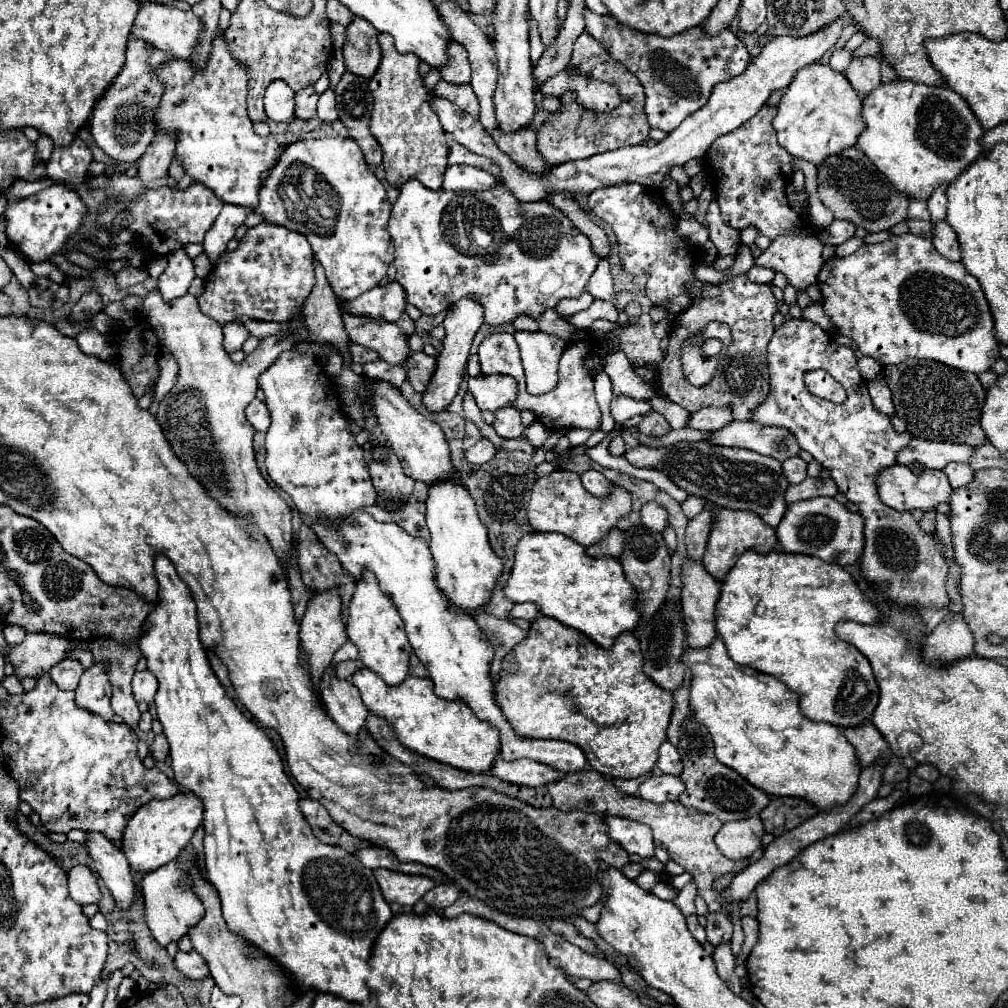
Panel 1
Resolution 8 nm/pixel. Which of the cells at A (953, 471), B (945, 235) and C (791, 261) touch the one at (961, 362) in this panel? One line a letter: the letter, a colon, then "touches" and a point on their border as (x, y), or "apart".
A: apart
B: touches (941, 255)
C: touches (819, 272)

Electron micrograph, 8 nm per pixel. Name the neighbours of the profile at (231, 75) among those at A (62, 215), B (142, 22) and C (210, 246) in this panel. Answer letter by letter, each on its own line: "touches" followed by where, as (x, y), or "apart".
A: apart
B: touches (180, 58)
C: touches (238, 206)

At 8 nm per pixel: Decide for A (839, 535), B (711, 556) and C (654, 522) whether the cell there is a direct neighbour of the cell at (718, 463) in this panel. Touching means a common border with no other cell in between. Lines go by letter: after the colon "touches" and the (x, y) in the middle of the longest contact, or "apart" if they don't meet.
A: touches (782, 516)
B: touches (746, 511)
C: apart

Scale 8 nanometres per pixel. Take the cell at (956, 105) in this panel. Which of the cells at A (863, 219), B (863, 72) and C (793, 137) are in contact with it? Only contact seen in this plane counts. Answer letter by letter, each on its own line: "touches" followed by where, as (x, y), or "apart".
A: touches (882, 173)
B: touches (873, 91)
C: touches (863, 120)

